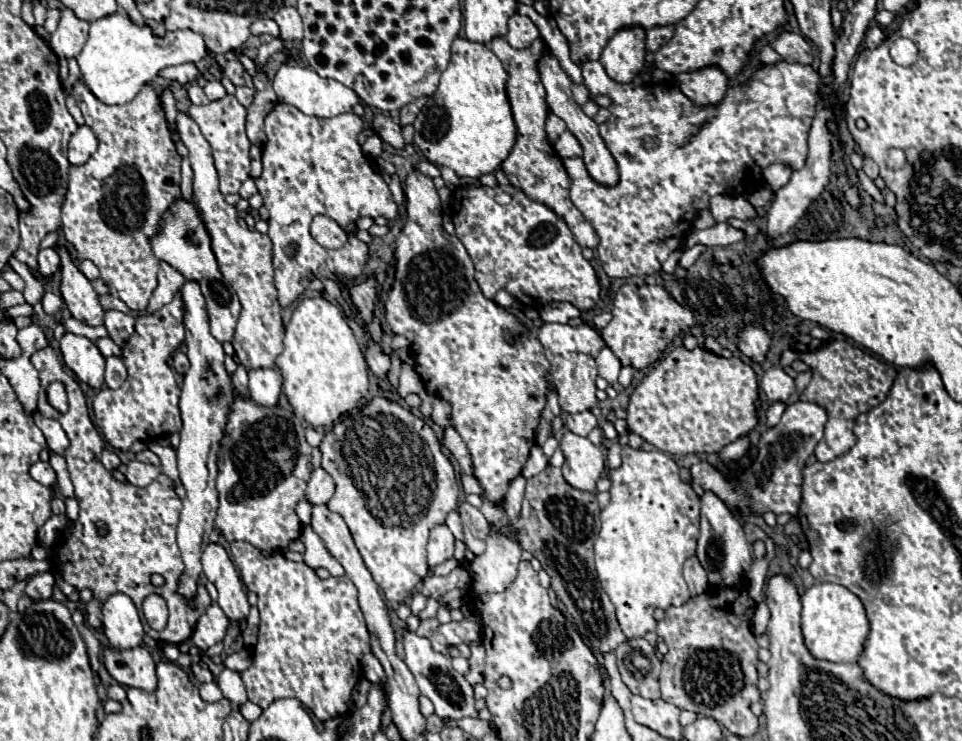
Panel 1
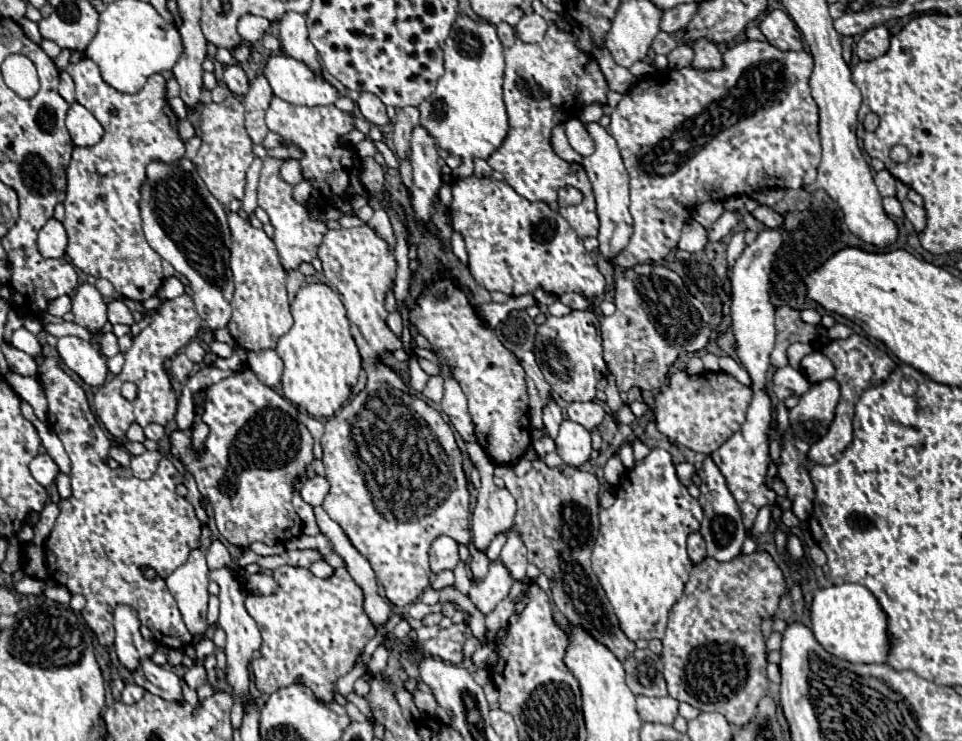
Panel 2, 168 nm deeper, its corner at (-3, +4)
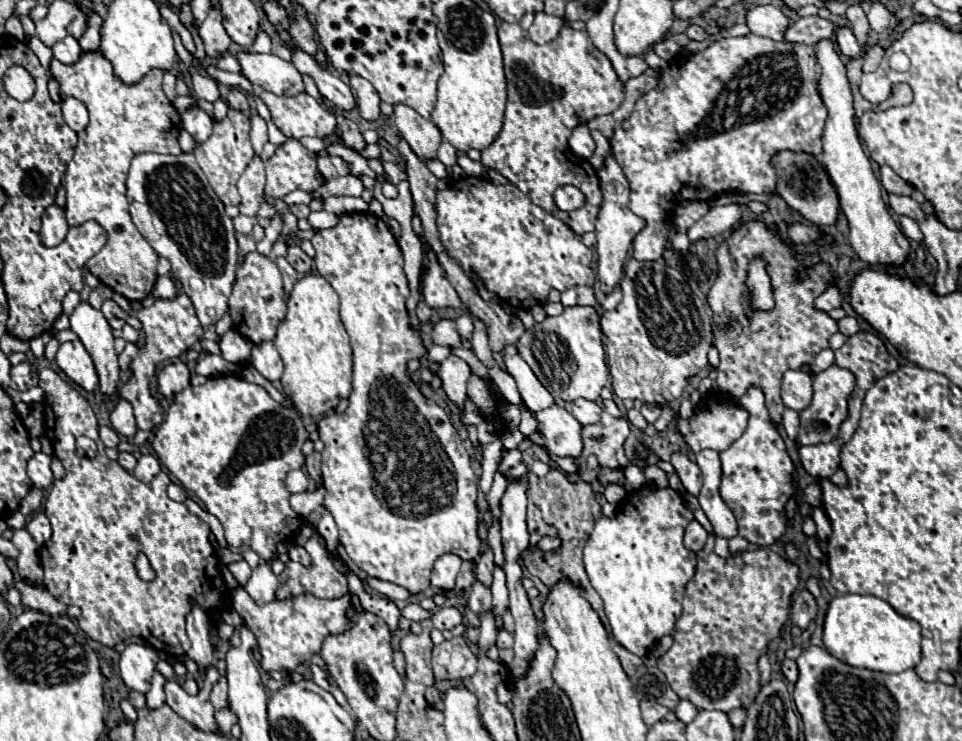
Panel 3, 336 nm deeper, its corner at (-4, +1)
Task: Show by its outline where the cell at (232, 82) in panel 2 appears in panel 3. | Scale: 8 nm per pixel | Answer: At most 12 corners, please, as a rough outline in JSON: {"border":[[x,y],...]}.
{"border":[[230,89],[226,103],[234,111],[248,113],[248,99],[240,89]]}

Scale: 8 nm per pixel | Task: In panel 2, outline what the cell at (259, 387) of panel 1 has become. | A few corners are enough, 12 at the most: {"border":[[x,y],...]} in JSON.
{"border":[[275,350],[247,354],[247,366],[261,384],[275,388],[283,362]]}

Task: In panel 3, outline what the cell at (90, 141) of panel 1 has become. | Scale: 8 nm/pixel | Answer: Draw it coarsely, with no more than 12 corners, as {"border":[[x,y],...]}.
{"border":[[74,97],[62,99],[62,113],[76,133],[88,125],[86,107]]}

